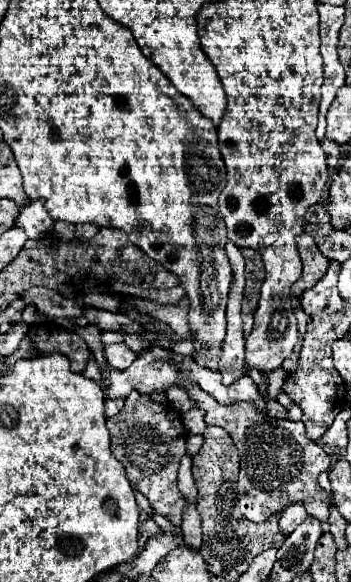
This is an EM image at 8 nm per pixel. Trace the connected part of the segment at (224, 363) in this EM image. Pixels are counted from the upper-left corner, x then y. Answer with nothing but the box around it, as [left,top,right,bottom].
[218,241,244,385]

